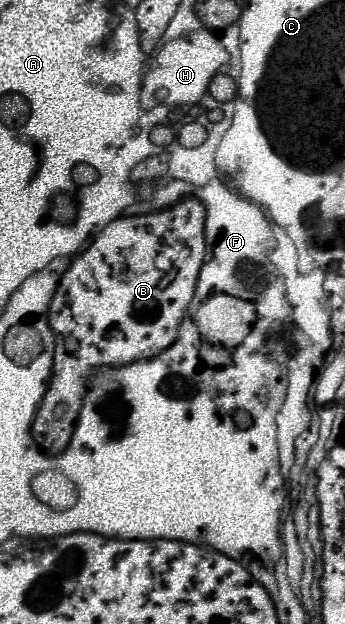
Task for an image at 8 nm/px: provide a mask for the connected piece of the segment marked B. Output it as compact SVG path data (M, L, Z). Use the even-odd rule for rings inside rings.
M185 198L157 214L113 220L103 232L95 236L87 252L73 258L49 306L49 326L55 334L53 376L31 428L35 442L43 450L59 454L67 446L81 410L83 396L87 394L87 382L93 368L103 364L123 366L135 360L155 358L175 342L177 324L185 316L189 300L193 298L195 282L205 256L203 222L205 206L199 200Z

